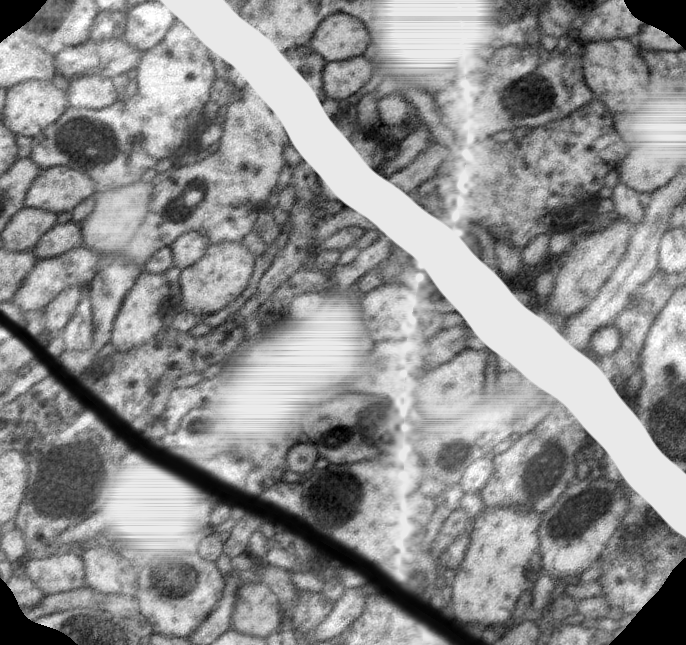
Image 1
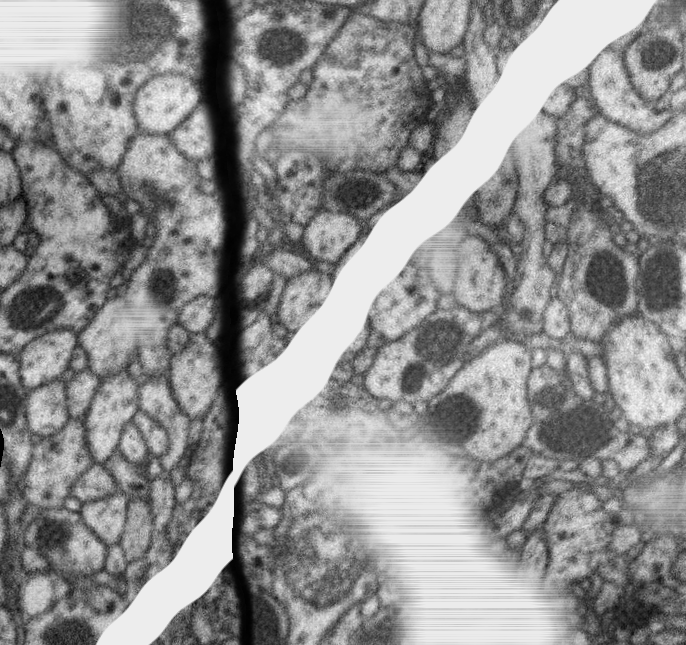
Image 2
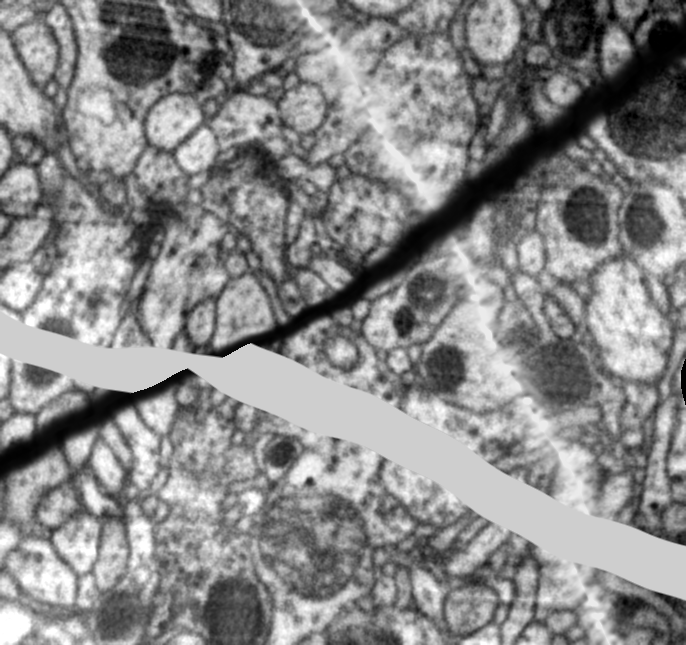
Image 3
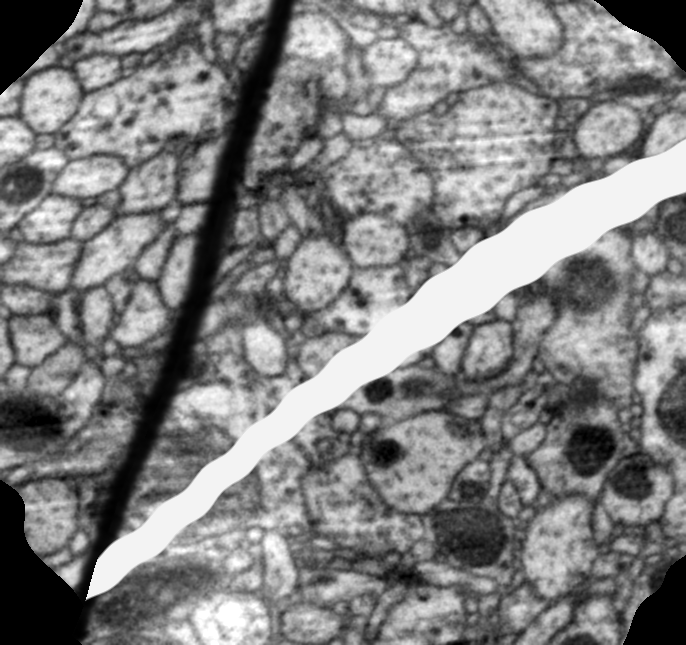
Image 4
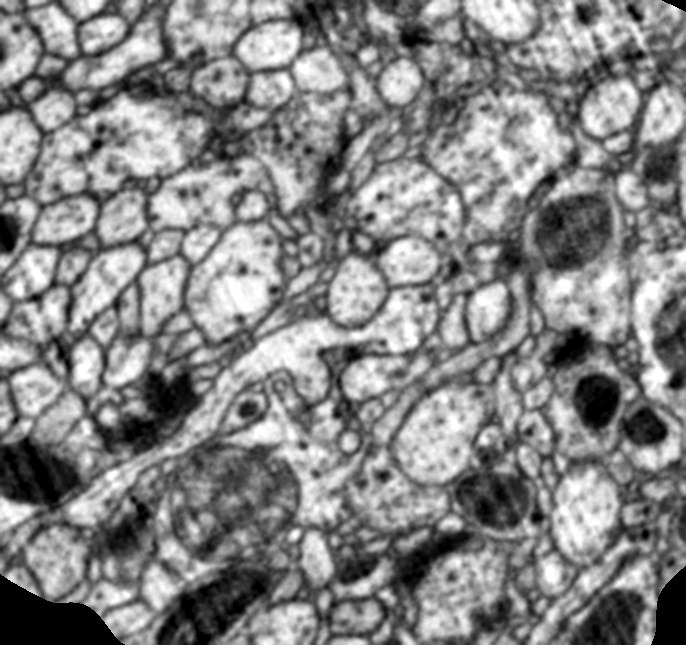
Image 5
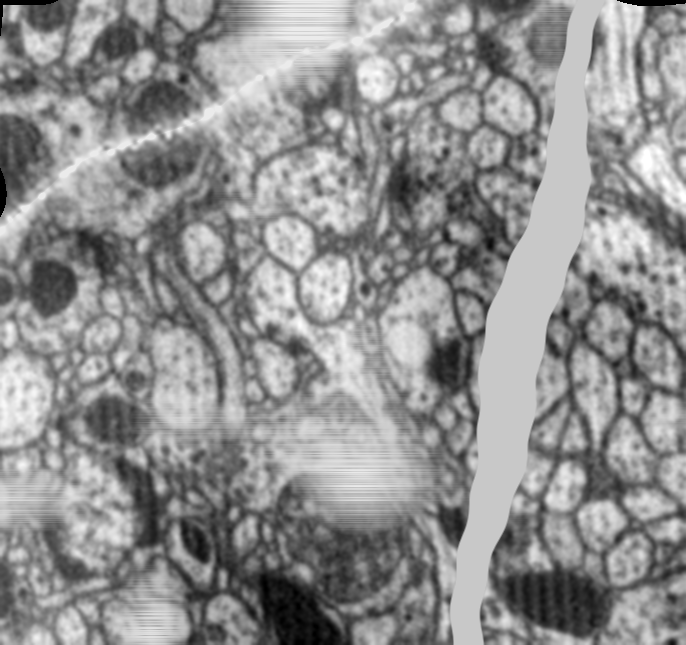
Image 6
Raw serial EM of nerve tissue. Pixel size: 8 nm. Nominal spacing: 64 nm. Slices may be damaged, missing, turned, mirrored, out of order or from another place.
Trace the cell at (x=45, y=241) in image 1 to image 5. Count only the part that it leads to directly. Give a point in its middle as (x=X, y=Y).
(x=72, y=265)

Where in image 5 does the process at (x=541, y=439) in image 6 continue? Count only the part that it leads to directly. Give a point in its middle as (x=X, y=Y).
(x=127, y=303)

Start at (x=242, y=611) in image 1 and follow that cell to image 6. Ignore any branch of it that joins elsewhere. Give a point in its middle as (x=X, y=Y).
(x=166, y=582)

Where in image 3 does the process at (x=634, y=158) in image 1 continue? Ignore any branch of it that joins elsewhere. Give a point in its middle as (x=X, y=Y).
(x=493, y=30)

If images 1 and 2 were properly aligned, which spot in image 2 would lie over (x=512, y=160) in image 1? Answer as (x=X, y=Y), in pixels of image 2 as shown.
(x=321, y=104)

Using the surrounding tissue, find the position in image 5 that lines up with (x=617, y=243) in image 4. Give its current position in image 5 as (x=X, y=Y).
(x=597, y=186)

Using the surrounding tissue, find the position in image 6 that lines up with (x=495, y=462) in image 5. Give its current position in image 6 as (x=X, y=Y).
(x=125, y=384)

